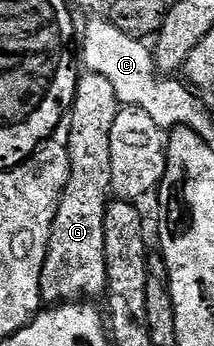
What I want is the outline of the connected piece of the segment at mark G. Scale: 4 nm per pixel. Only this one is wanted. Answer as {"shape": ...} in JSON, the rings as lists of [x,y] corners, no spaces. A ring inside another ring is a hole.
{"shape":[[[85,72],[78,77],[73,109],[67,115],[71,176],[59,200],[47,244],[47,256],[41,273],[42,303],[97,300],[93,298],[106,293],[103,220],[107,205],[105,190],[107,194],[111,187],[111,124],[115,124],[118,109],[115,90],[103,76]]]}

